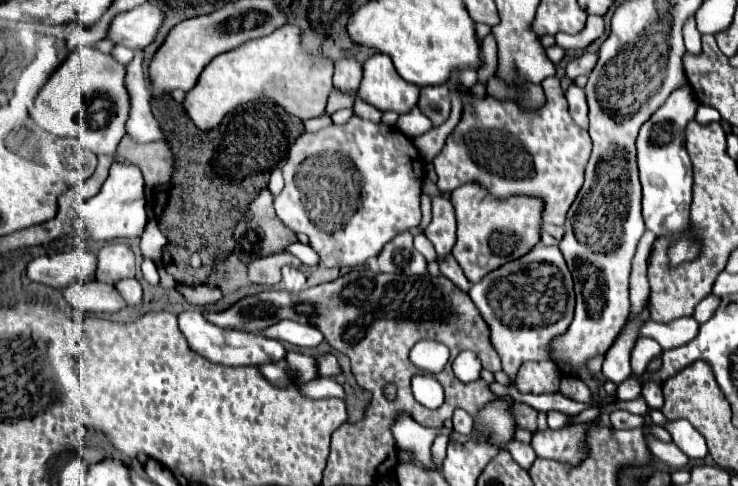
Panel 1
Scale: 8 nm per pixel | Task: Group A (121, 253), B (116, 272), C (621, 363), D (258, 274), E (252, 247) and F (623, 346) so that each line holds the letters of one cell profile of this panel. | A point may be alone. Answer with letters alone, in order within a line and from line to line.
A B
C F
D
E

